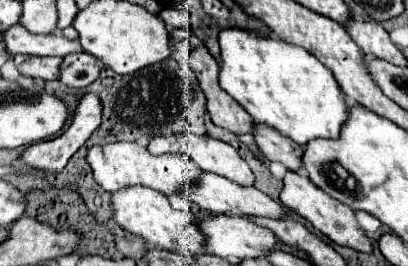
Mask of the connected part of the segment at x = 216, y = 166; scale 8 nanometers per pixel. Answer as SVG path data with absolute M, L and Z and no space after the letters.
M168 134L168 136L156 136L150 138L148 150L152 154L164 154L164 152L178 152L178 154L188 154L192 156L192 160L196 160L196 166L200 170L208 170L208 172L216 172L220 176L226 176L232 182L238 182L242 186L252 186L254 184L254 174L248 168L248 164L244 162L244 158L236 152L234 146L230 146L228 142L216 140L212 136L196 136L196 134Z

